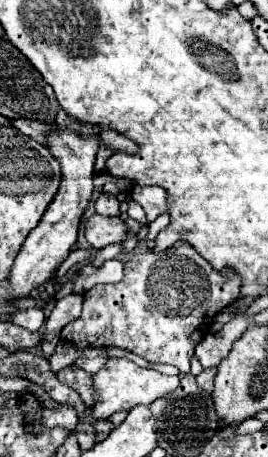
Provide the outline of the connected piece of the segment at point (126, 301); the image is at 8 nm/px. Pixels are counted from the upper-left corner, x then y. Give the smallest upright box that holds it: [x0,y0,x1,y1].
[60,240,242,374]

